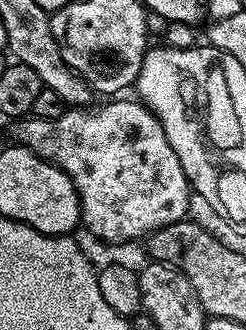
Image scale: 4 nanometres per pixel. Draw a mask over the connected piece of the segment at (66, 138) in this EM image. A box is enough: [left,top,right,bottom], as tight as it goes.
[16,96,191,242]

